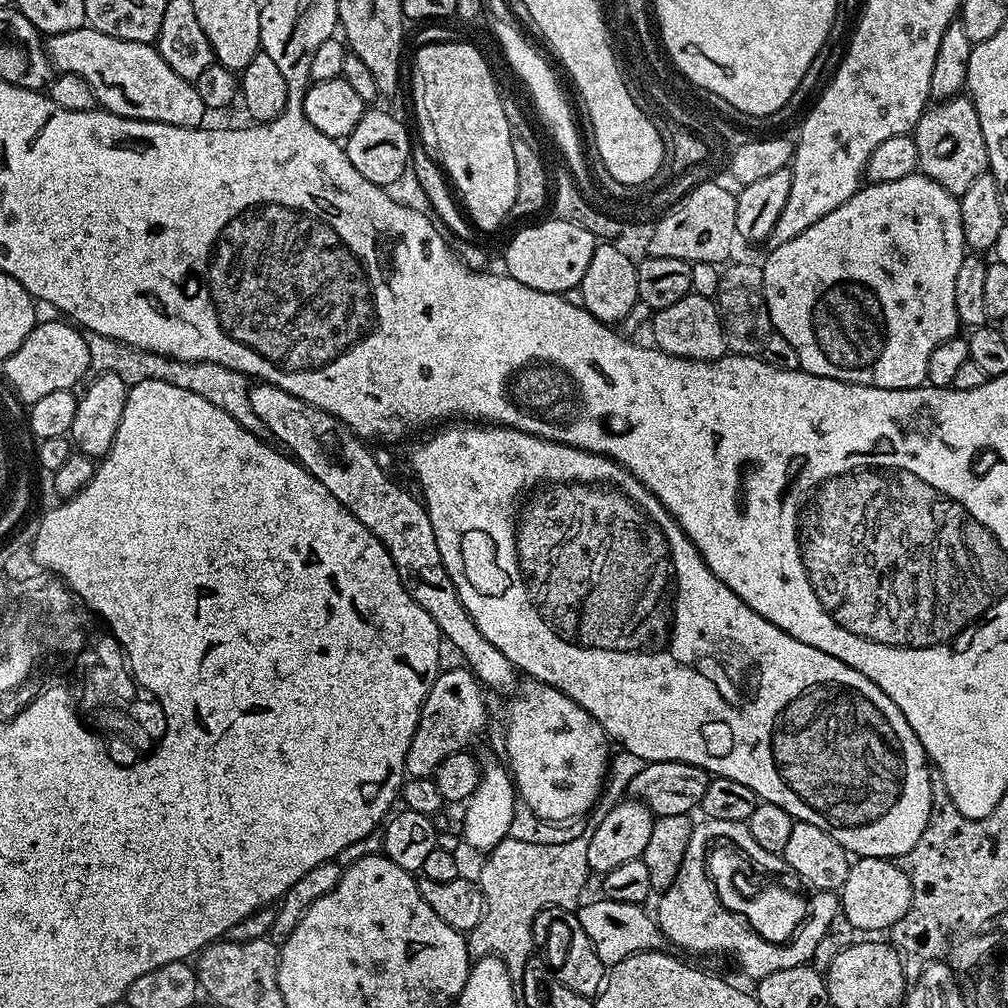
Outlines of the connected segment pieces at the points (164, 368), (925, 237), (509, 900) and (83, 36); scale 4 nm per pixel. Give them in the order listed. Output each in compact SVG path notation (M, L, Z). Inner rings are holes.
M120 344L120 365L118 371L122 382L134 385L138 382L170 382L170 386L179 386L181 390L190 390L198 394L198 398L206 398L214 406L226 410L234 422L241 424L250 434L254 434L259 440L271 441L272 431L254 414L254 406L250 406L250 380L243 372L235 372L233 368L227 368L214 362L198 362L191 364L188 360L175 360L169 356L163 356L157 352L142 352L134 350L129 344Z
M913 174L906 178L898 178L894 182L868 184L867 186L861 187L860 191L855 192L845 204L838 206L838 210L834 210L830 214L826 214L826 218L814 222L814 226L810 226L805 232L798 234L798 238L790 238L790 242L782 242L781 244L775 245L771 250L773 252L769 254L768 261L763 261L762 267L764 269L764 297L768 303L768 313L772 319L772 327L775 331L782 334L782 338L786 338L786 342L790 342L790 346L794 346L794 350L798 350L800 368L810 374L834 378L835 380L844 380L847 384L865 384L866 386L874 386L875 388L918 388L927 381L930 354L936 349L936 345L953 339L953 337L957 335L956 328L959 329L961 327L960 319L956 313L956 303L954 302L954 282L958 278L958 266L962 266L966 255L966 245L964 243L964 235L962 234L960 201L957 197L950 195L946 190L942 190L942 186L938 186L938 182L934 182L926 175Z
M619 749L609 759L608 778L596 807L585 817L586 826L578 836L572 836L561 844L535 844L532 840L507 841L506 846L491 850L489 858L480 870L478 883L484 894L484 917L467 933L469 957L497 955L504 957L513 984L524 983L524 967L533 955L532 919L549 904L556 910L574 910L579 907L580 891L588 884L590 869L586 853L590 840L599 823L610 810L627 795L630 782L642 772L648 761L624 749Z
M85 26L47 37L46 51L61 73L73 72L89 83L103 111L179 128L198 128L205 123L206 109L195 83L174 74L160 57L159 47L114 38Z

